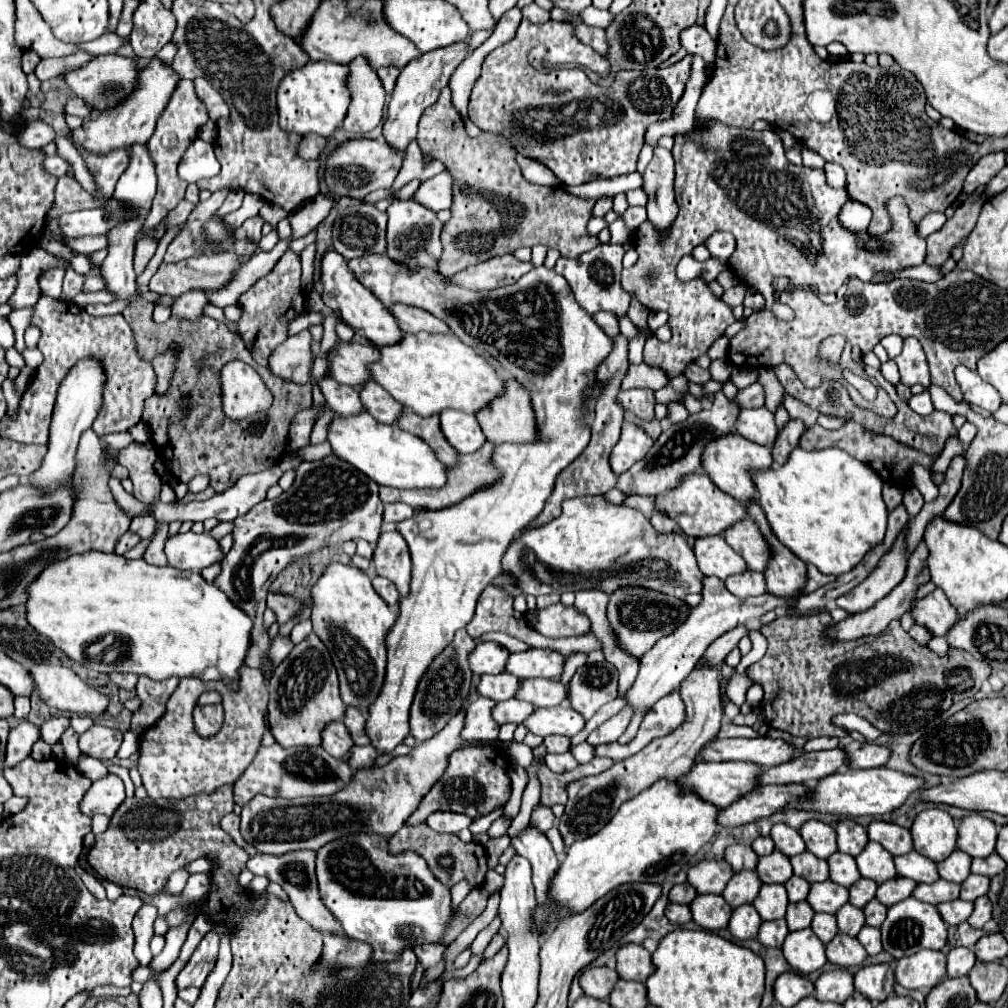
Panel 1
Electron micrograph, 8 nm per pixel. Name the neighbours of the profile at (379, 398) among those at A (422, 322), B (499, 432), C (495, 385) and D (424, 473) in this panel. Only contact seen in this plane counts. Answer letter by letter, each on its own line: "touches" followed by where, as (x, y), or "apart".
A: apart
B: apart
C: touches (388, 393)
D: touches (376, 419)

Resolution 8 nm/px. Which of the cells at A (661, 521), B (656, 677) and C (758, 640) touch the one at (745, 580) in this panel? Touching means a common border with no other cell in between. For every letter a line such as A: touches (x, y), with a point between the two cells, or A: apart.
A: apart
B: touches (740, 597)
C: apart

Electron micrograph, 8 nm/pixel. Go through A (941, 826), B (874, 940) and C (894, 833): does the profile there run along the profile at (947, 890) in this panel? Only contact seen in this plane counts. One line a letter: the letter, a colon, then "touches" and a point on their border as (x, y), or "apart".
A: apart
B: apart
C: apart

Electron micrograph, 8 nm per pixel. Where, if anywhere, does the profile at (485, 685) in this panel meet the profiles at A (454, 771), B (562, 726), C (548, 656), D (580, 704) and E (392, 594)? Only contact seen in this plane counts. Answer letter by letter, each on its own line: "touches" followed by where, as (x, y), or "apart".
A: apart
B: apart
C: touches (511, 674)
D: apart
E: apart

